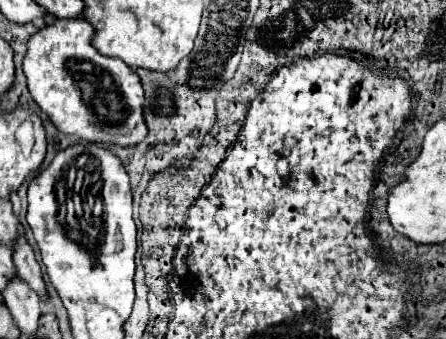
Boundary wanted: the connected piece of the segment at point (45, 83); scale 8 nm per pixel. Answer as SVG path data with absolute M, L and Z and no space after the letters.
M80 18L54 20L52 24L46 24L34 36L30 36L26 56L22 62L22 68L28 80L28 90L60 132L72 134L90 142L98 142L98 144L134 146L148 132L142 116L144 90L142 90L140 78L120 58L110 58L96 52L96 48L90 44L92 36L94 36L94 28L90 28L90 24Z

